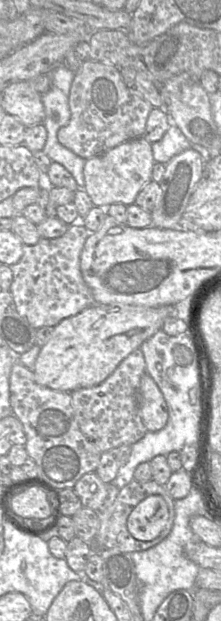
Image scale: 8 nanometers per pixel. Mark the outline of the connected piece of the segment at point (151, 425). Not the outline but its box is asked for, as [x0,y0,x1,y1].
[139,373,169,432]

